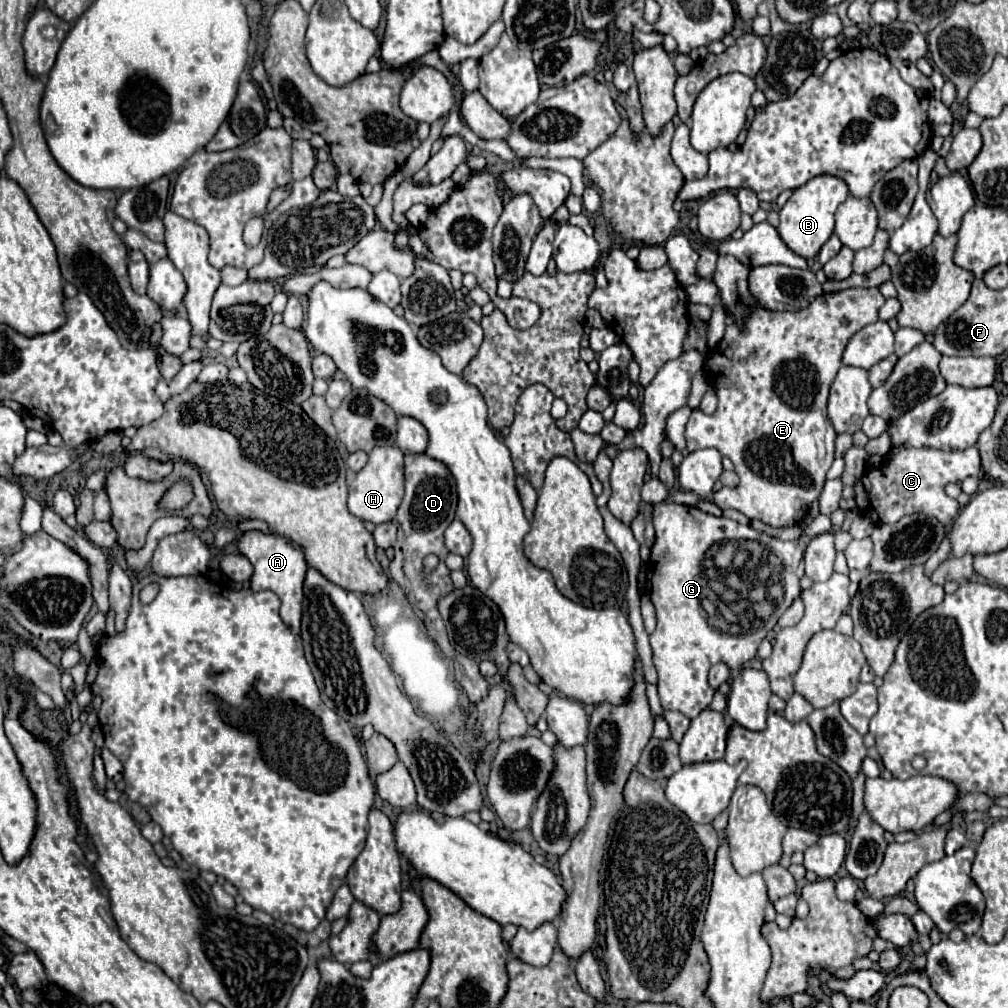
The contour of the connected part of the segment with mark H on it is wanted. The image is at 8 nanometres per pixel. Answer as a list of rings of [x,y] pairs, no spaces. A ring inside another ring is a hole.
[[[375,446],[369,452],[367,466],[357,472],[349,488],[349,512],[359,520],[371,520],[373,524],[393,520],[399,502],[403,498],[403,452],[397,446]]]

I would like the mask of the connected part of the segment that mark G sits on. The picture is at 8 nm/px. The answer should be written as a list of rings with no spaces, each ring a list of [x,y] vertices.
[[[673,502],[655,504],[653,526],[655,526],[655,544],[651,548],[651,558],[647,562],[645,576],[647,576],[647,594],[649,594],[649,598],[651,598],[651,602],[655,604],[655,610],[657,610],[657,628],[651,634],[651,648],[653,648],[653,654],[655,654],[655,668],[657,668],[657,674],[659,674],[659,680],[657,680],[659,698],[661,698],[663,710],[677,710],[677,712],[683,712],[685,716],[693,719],[706,709],[713,699],[713,689],[709,688],[709,684],[707,684],[709,668],[717,662],[725,662],[727,666],[731,666],[735,670],[743,668],[749,660],[753,660],[757,656],[761,640],[769,634],[769,630],[773,630],[779,616],[799,596],[801,588],[799,588],[799,578],[795,576],[795,570],[797,570],[797,566],[803,558],[803,550],[801,550],[799,542],[783,542],[779,538],[765,536],[763,532],[755,530],[753,526],[743,526],[743,524],[739,524],[735,520],[729,520],[729,518],[723,518],[723,516],[717,518],[717,516],[705,514],[695,506],[683,506],[683,504],[673,504]]]

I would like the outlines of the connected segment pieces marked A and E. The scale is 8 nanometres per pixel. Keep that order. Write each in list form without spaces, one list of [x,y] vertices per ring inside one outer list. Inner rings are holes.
[[[247,530],[237,540],[239,552],[249,558],[253,564],[253,576],[251,576],[251,590],[273,590],[281,600],[281,618],[291,628],[293,634],[299,634],[301,626],[301,602],[303,602],[303,582],[305,574],[309,570],[305,552],[301,546],[291,542],[285,536],[279,536],[275,532],[263,534],[261,530]]]
[[[847,288],[833,294],[821,294],[801,312],[769,312],[757,308],[757,312],[753,312],[753,330],[741,332],[735,324],[727,326],[723,340],[707,362],[707,370],[713,370],[711,382],[719,390],[719,406],[711,416],[693,412],[685,430],[689,452],[715,448],[723,456],[729,456],[735,466],[739,484],[733,488],[723,486],[717,492],[717,498],[713,498],[721,510],[735,508],[749,520],[759,520],[773,528],[795,526],[807,516],[809,504],[821,494],[825,474],[833,462],[835,430],[827,422],[825,410],[829,386],[841,368],[845,344],[857,330],[877,322],[877,312],[883,302],[885,298],[879,288]]]

